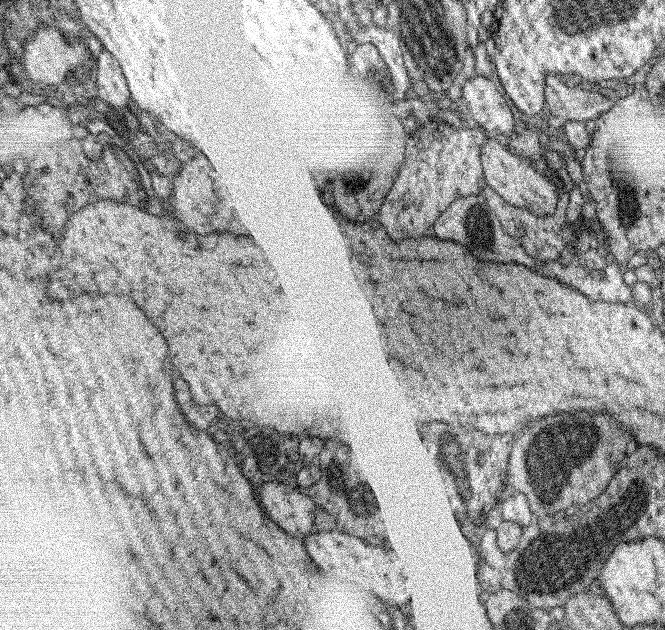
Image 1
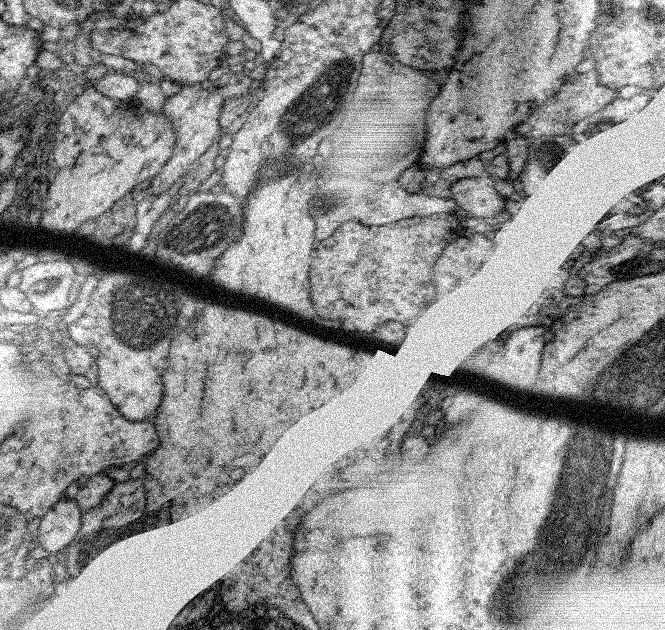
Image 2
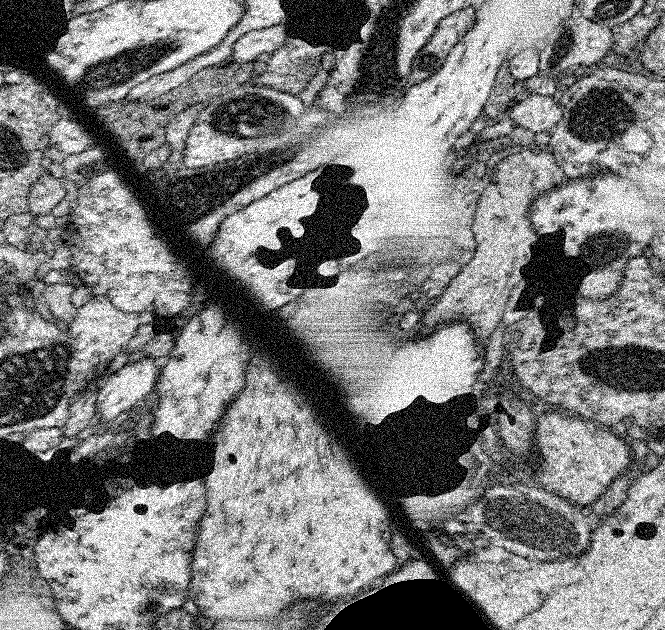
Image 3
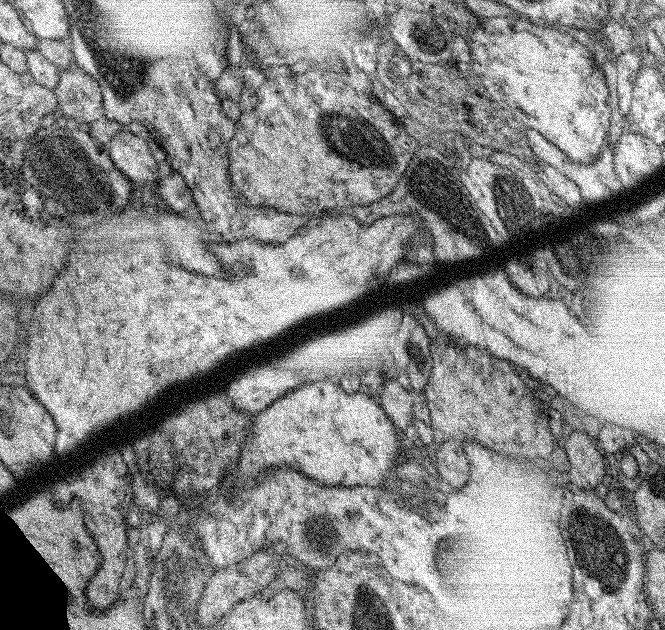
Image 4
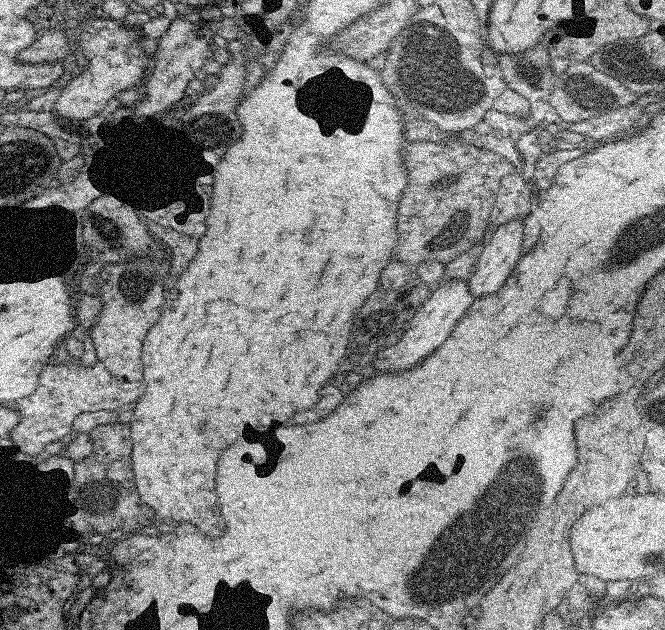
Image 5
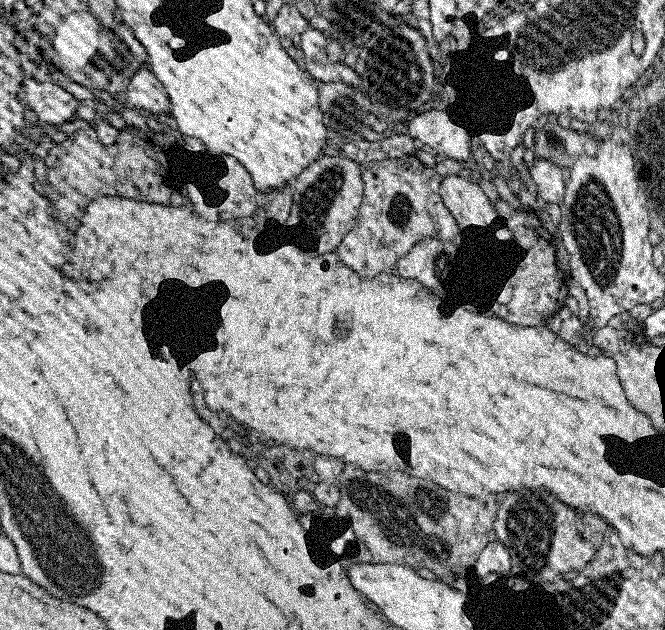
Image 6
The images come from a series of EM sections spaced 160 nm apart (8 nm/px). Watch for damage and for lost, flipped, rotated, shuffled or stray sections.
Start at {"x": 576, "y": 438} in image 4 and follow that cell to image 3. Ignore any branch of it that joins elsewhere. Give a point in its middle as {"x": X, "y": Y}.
{"x": 536, "y": 113}

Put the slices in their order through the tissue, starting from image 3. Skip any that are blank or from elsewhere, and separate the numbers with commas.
3, 4, 2, 5, 1, 6

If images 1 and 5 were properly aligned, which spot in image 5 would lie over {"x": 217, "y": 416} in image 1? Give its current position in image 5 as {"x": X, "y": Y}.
{"x": 328, "y": 373}

